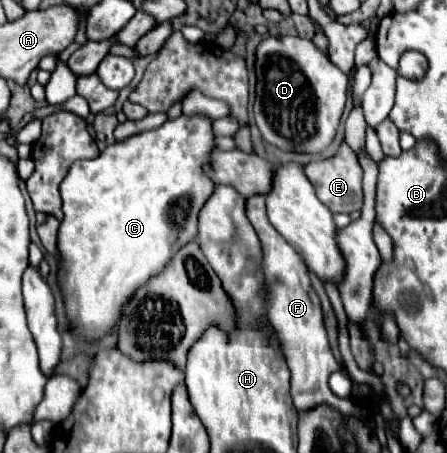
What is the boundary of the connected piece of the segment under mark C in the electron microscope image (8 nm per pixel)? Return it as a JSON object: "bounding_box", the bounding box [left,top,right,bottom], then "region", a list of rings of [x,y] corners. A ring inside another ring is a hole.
{"bounding_box":[58,115,216,351],"region":[[[180,115],[158,129],[142,131],[120,143],[108,145],[96,159],[76,161],[70,167],[60,185],[64,219],[58,231],[58,283],[62,287],[66,313],[72,321],[72,333],[88,351],[92,351],[92,339],[104,337],[108,327],[116,323],[120,303],[124,303],[148,275],[156,275],[180,247],[196,237],[198,211],[216,187],[202,169],[214,149],[216,135],[212,131],[212,119],[206,115]]]}

